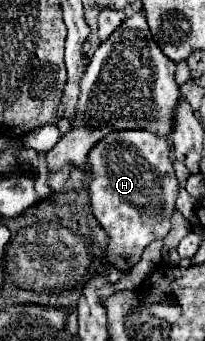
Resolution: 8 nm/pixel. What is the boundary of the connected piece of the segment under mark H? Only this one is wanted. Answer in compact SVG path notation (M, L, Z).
M145 129L111 131L91 149L87 165L91 169L91 209L109 237L105 259L121 273L127 273L137 265L143 249L151 241L163 239L171 229L169 219L179 189L171 165L171 145L167 137L159 137Z

